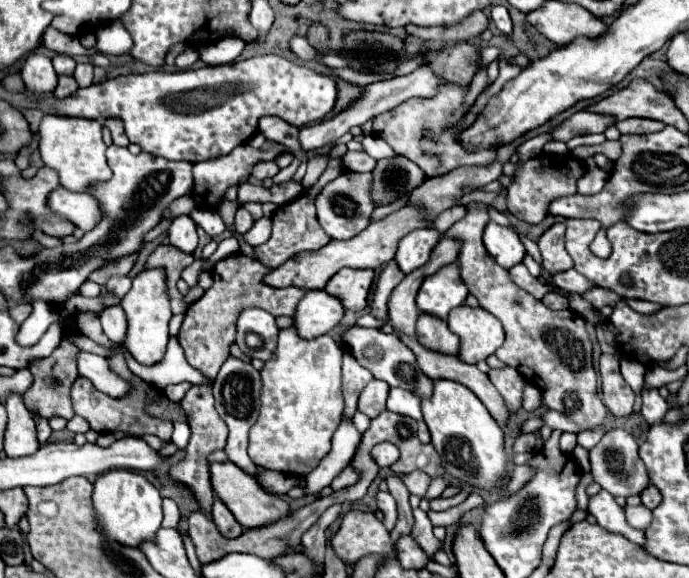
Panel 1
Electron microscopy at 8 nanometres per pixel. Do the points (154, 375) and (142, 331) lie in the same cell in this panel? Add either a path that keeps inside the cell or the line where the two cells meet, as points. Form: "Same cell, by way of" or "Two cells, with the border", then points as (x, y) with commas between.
Two cells, with the border (122, 346), (140, 364), (155, 366), (164, 359), (171, 337)

